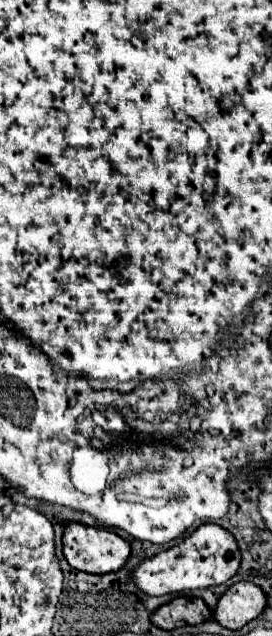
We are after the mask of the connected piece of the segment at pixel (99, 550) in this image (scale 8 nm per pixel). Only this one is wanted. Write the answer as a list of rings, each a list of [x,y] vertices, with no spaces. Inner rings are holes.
[[[67,522],[63,528],[63,556],[75,570],[83,570],[89,574],[107,574],[119,570],[127,562],[129,552],[129,542],[125,542],[111,530],[85,526],[81,522]]]

